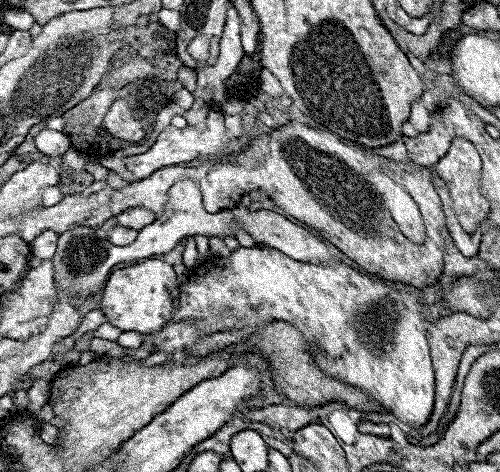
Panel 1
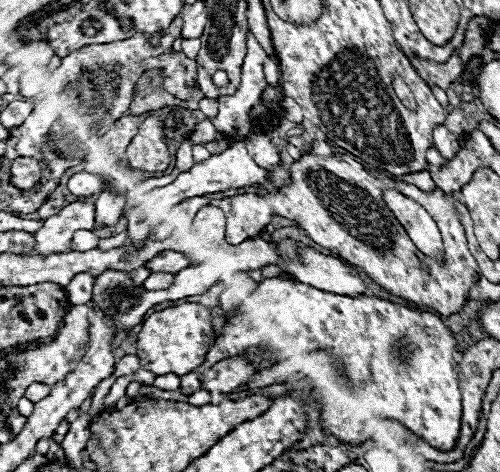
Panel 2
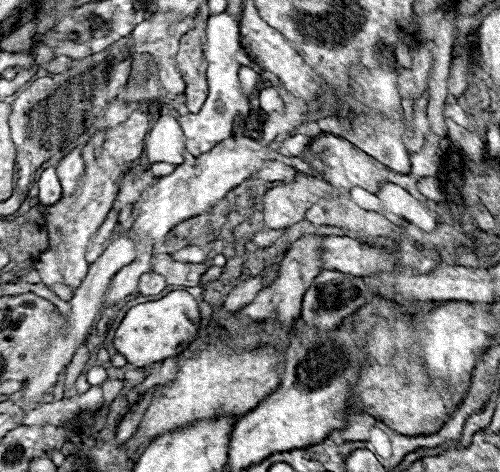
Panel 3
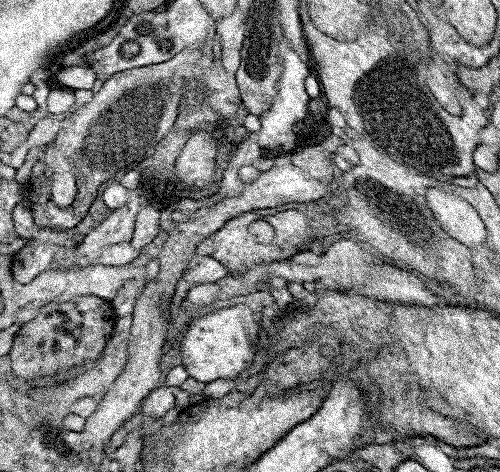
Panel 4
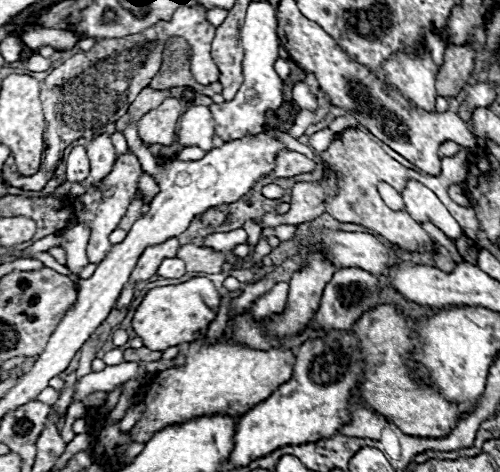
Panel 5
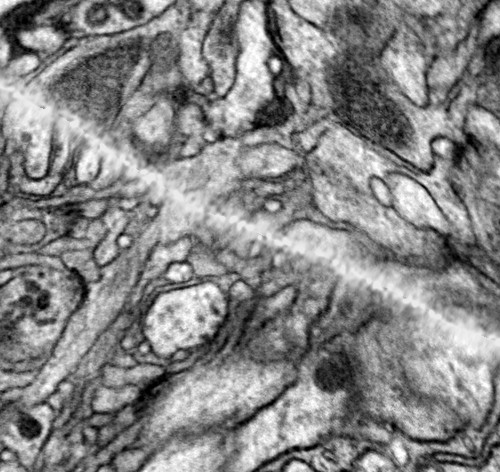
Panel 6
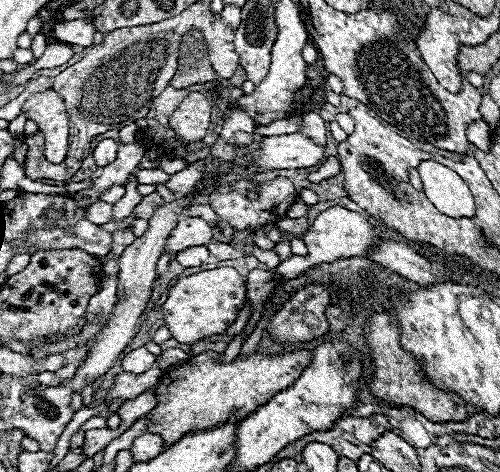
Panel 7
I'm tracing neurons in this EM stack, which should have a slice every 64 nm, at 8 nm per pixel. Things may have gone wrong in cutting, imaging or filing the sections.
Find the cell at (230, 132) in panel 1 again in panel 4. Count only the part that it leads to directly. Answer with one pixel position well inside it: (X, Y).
(312, 162)

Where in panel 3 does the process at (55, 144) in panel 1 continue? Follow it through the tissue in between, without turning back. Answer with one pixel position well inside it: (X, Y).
(50, 187)

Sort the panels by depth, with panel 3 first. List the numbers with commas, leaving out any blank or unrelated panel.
3, 5, 6, 7, 4, 2, 1

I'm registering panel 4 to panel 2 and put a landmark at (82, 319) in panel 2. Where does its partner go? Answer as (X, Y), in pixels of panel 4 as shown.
(127, 332)

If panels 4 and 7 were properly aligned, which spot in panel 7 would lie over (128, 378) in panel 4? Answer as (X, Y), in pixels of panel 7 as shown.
(111, 336)

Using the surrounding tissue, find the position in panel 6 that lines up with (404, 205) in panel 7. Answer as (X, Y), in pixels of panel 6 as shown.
(369, 217)

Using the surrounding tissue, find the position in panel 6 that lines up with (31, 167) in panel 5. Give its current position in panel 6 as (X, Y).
(39, 170)

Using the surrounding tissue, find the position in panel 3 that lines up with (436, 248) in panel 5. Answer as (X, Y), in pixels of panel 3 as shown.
(413, 246)

